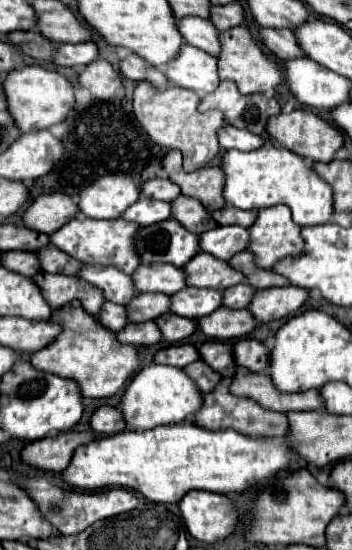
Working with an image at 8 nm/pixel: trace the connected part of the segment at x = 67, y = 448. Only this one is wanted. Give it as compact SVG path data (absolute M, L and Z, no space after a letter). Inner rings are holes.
M67 431L67 433L57 433L51 437L43 437L39 441L29 443L21 457L23 461L45 469L45 471L63 471L75 453L77 447L87 445L89 441L95 439L93 431Z

